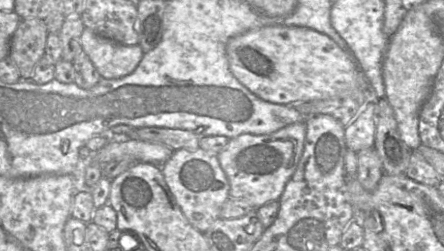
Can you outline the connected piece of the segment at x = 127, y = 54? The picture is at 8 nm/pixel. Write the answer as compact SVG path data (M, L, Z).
M84 27L80 45L92 64L105 79L118 79L132 73L143 57L137 45L124 45L95 34Z

